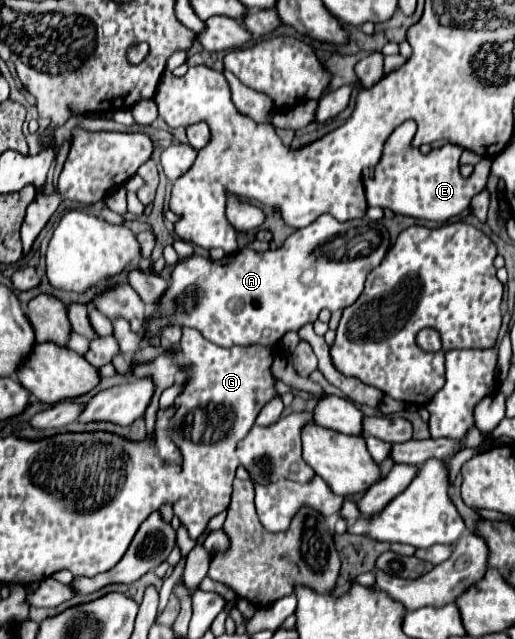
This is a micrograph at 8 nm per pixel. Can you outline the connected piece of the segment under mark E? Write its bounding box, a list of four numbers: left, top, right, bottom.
[364,120,490,222]

